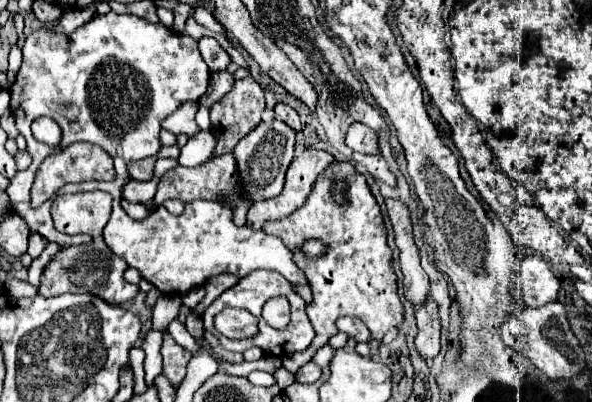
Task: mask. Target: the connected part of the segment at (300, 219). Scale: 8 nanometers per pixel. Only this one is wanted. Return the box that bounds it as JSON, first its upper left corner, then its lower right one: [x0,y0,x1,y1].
[265,162,403,372]

